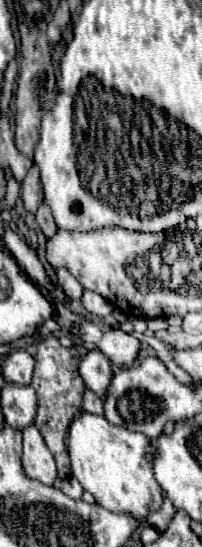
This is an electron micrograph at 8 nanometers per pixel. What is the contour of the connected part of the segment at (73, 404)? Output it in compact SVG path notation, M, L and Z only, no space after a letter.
M53 335L45 337L37 345L37 357L35 357L37 363L35 363L35 373L33 373L33 381L31 381L31 387L39 395L39 411L37 411L37 417L35 417L35 427L41 431L41 435L45 437L45 443L55 453L57 471L59 471L61 479L69 477L69 455L67 455L65 435L69 431L71 421L81 411L83 381L81 381L81 377L77 373L79 359L75 359L75 355L85 355L85 351L87 349L79 349L77 353L73 353L73 349L65 349L59 343L59 339L53 337Z

